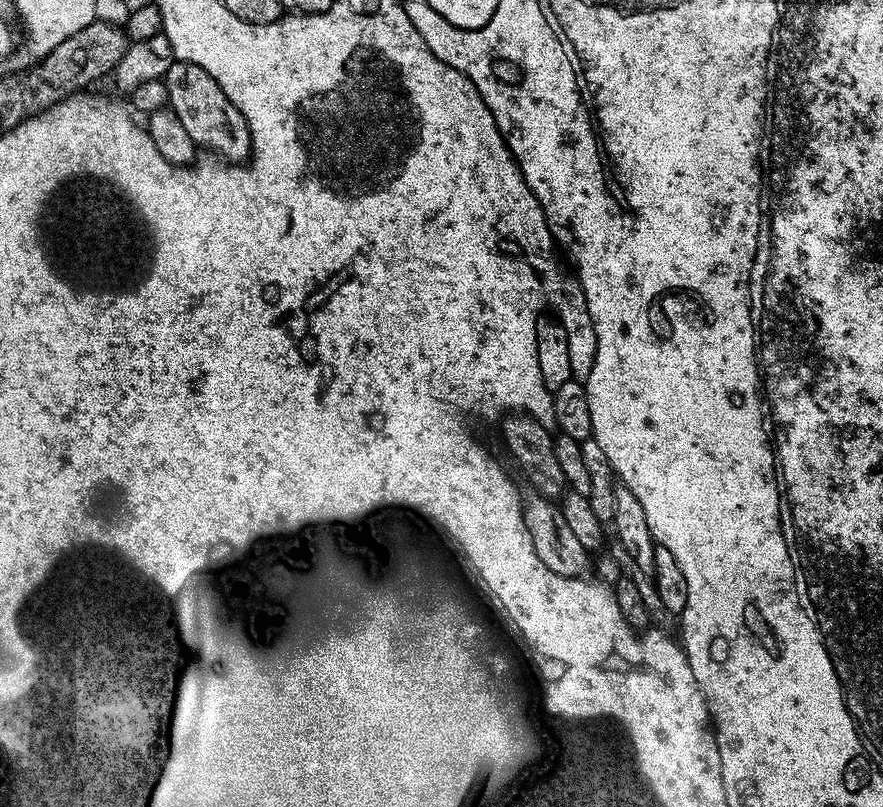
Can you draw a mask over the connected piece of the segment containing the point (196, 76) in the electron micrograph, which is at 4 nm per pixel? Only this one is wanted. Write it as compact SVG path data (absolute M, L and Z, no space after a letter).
M176 61L163 81L167 90L167 105L178 115L179 122L192 141L199 147L210 148L214 151L211 153L227 163L245 163L251 157L252 135L246 118L243 118L238 108L226 97L225 91L206 70L193 63Z

